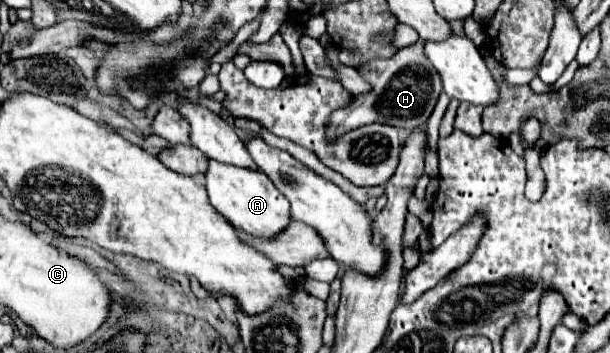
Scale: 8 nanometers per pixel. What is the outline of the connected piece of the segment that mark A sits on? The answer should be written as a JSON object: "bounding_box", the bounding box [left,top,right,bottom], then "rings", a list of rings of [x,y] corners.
{"bounding_box":[205,160,291,236],"rings":[[[209,160],[205,172],[205,184],[211,206],[235,228],[245,230],[253,236],[273,236],[291,222],[289,200],[273,186],[269,176],[261,170],[245,170],[243,166],[225,166],[223,162]]]}

